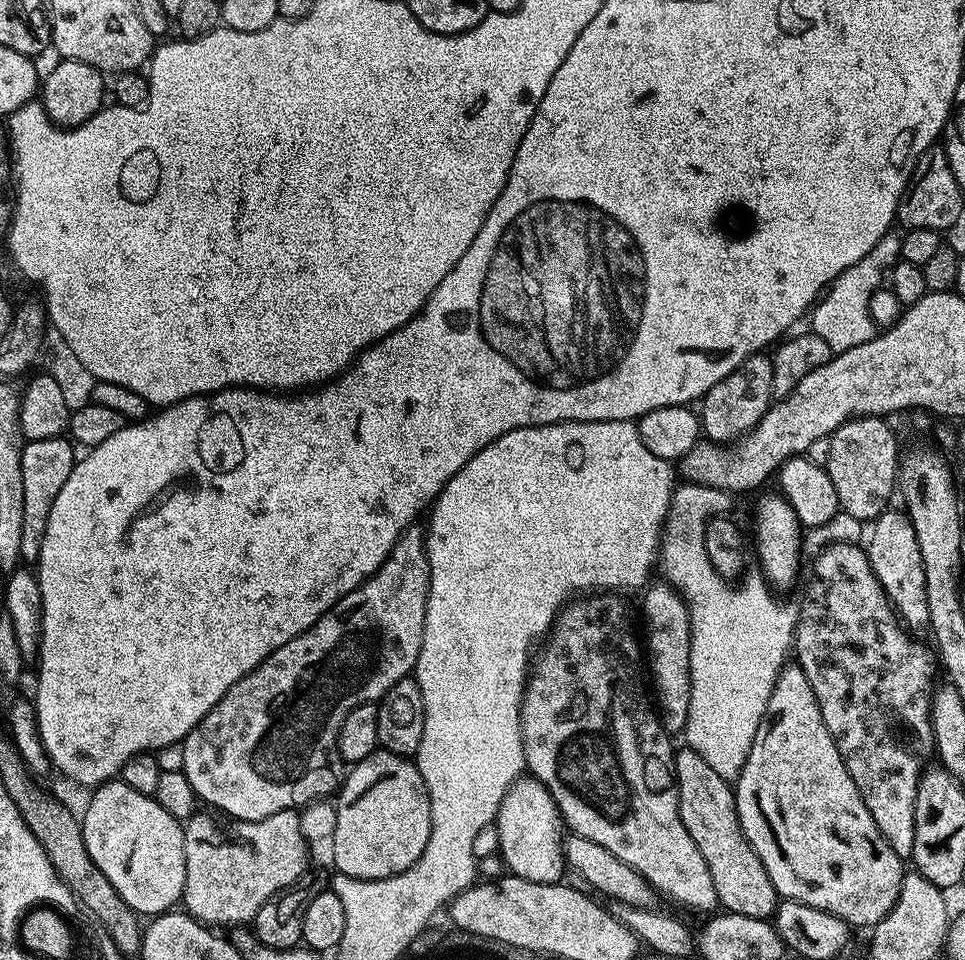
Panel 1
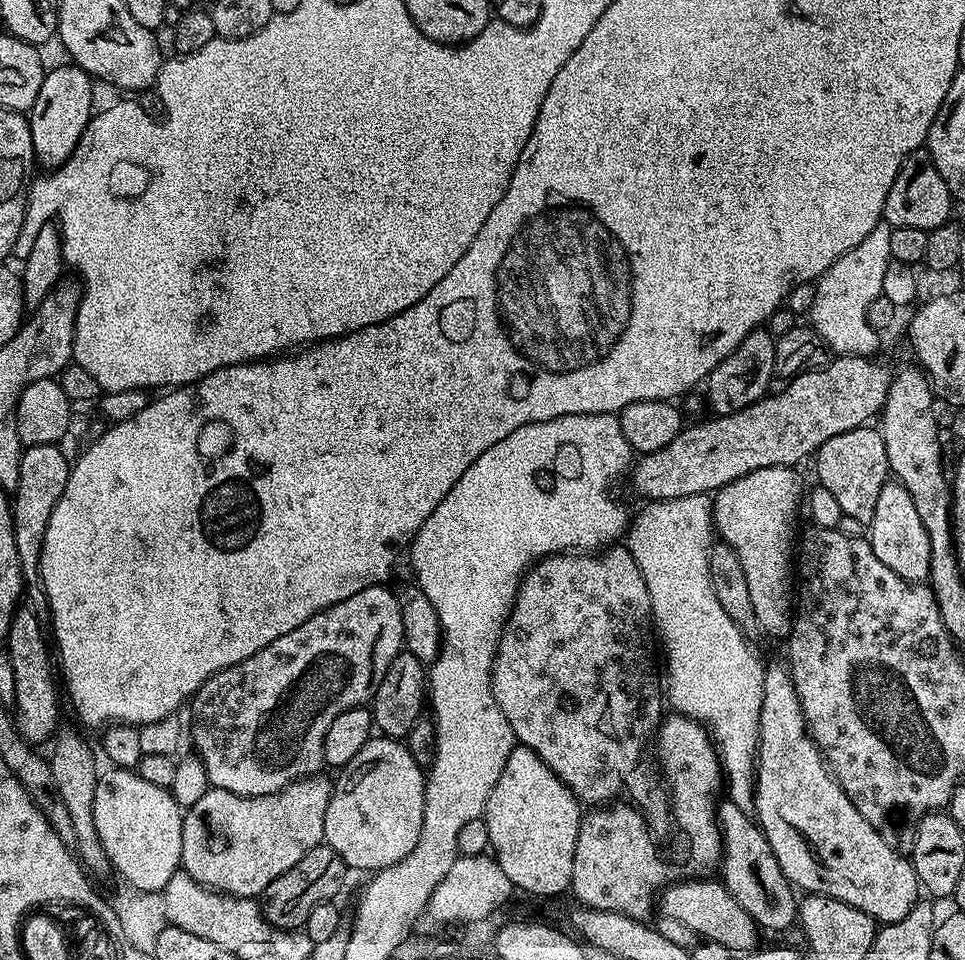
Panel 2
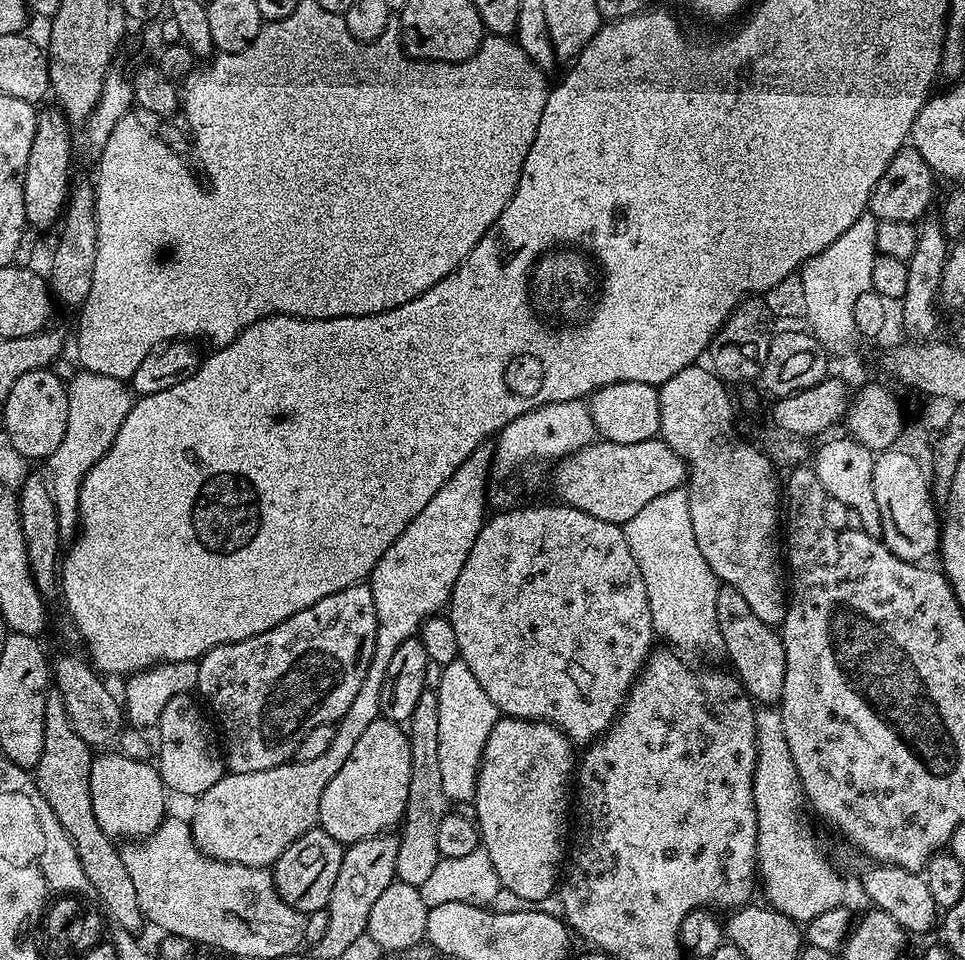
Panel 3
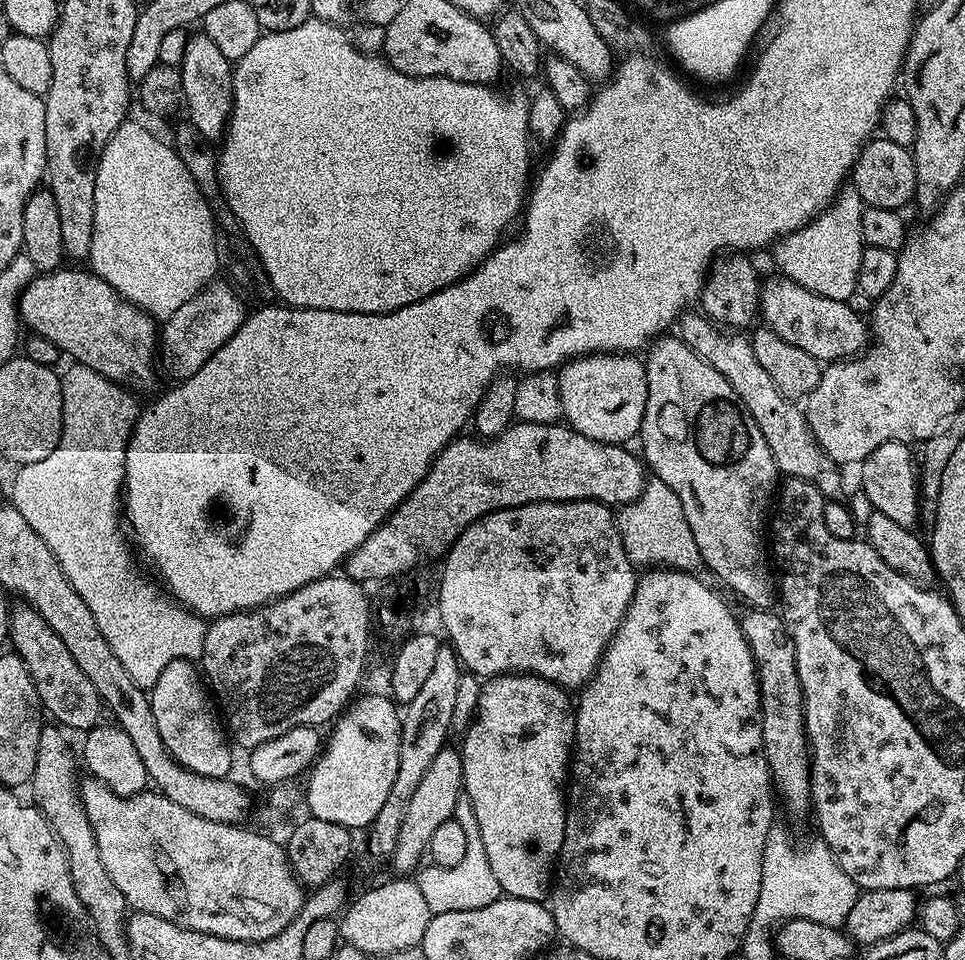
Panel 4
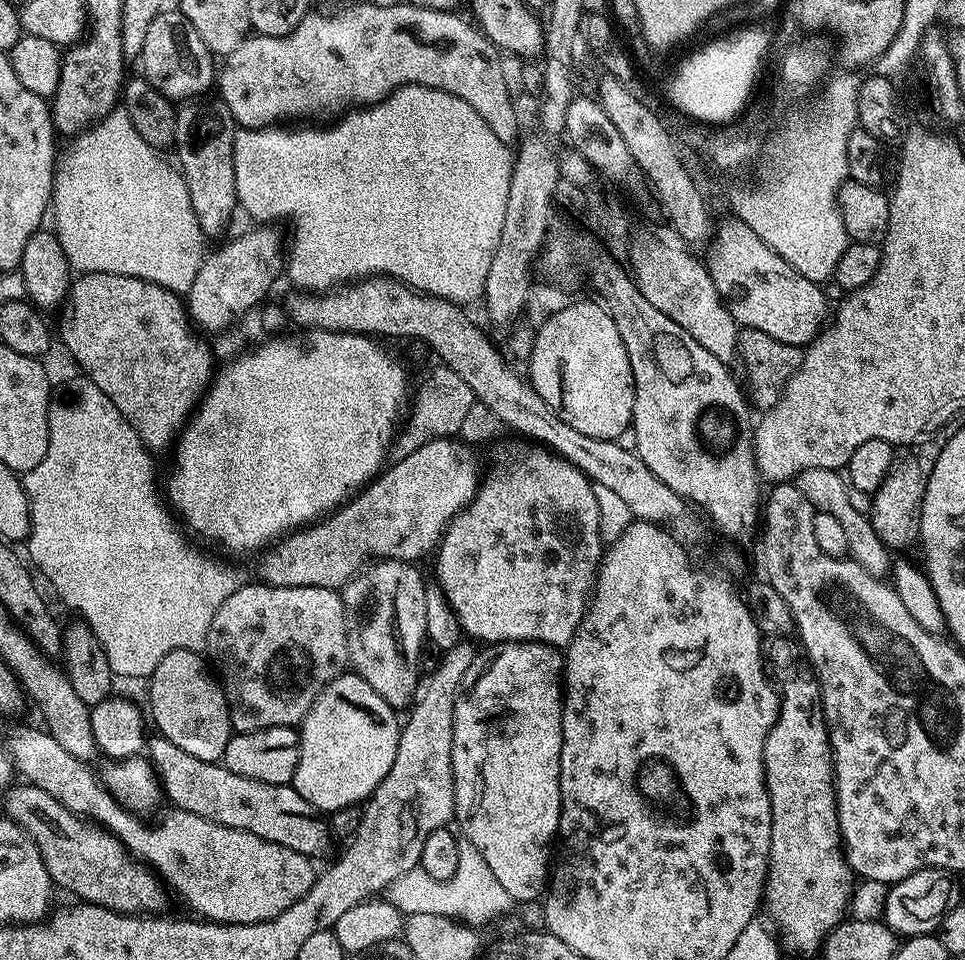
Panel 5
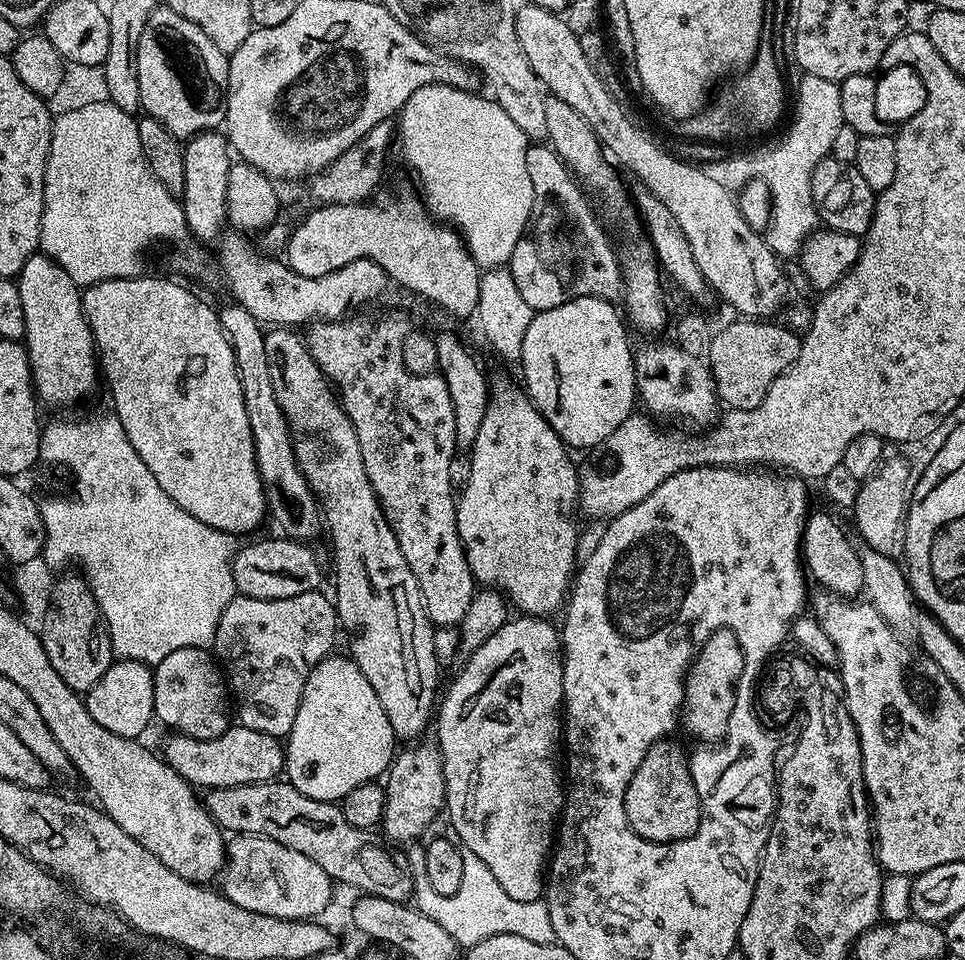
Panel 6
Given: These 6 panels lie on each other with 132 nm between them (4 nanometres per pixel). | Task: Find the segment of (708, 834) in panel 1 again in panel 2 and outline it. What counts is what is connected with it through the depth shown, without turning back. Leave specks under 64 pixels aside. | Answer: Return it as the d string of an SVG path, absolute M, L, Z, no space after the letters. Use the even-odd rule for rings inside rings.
M729 800L721 801L717 805L717 823L722 839L722 883L730 890L735 901L750 914L757 927L766 932L770 930L783 933L790 930L798 918L798 898L793 885L782 874L760 825L749 813L740 810Z

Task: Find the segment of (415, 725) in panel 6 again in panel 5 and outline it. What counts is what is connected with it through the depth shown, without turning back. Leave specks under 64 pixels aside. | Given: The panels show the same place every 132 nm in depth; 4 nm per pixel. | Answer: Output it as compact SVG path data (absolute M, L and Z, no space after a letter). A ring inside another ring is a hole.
M402 560L376 562L342 589L352 631L348 638L351 667L397 710L413 703L422 679L420 651L426 648L426 598L430 592L424 589L416 568Z

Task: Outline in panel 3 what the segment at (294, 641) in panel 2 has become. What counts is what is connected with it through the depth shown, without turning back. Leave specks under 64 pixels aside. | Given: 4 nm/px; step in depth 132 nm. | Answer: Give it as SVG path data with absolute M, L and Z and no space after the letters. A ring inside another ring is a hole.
M361 582L351 584L348 588L343 588L322 598L322 602L314 602L314 606L306 606L306 610L298 610L298 614L286 618L286 622L278 622L278 626L274 626L262 634L254 634L254 638L246 638L242 642L220 644L200 657L195 691L201 692L208 699L208 704L212 707L217 722L220 723L220 732L224 735L222 752L225 769L238 774L254 774L254 770L270 770L279 764L287 764L296 755L296 745L302 742L302 738L306 738L306 734L310 734L310 730L314 730L314 726L335 725L337 720L341 720L346 714L346 710L350 710L350 702L354 702L355 696L358 695L358 686L362 686L362 678L366 678L366 670L370 666L370 658L374 654L375 633L374 594L367 583Z

